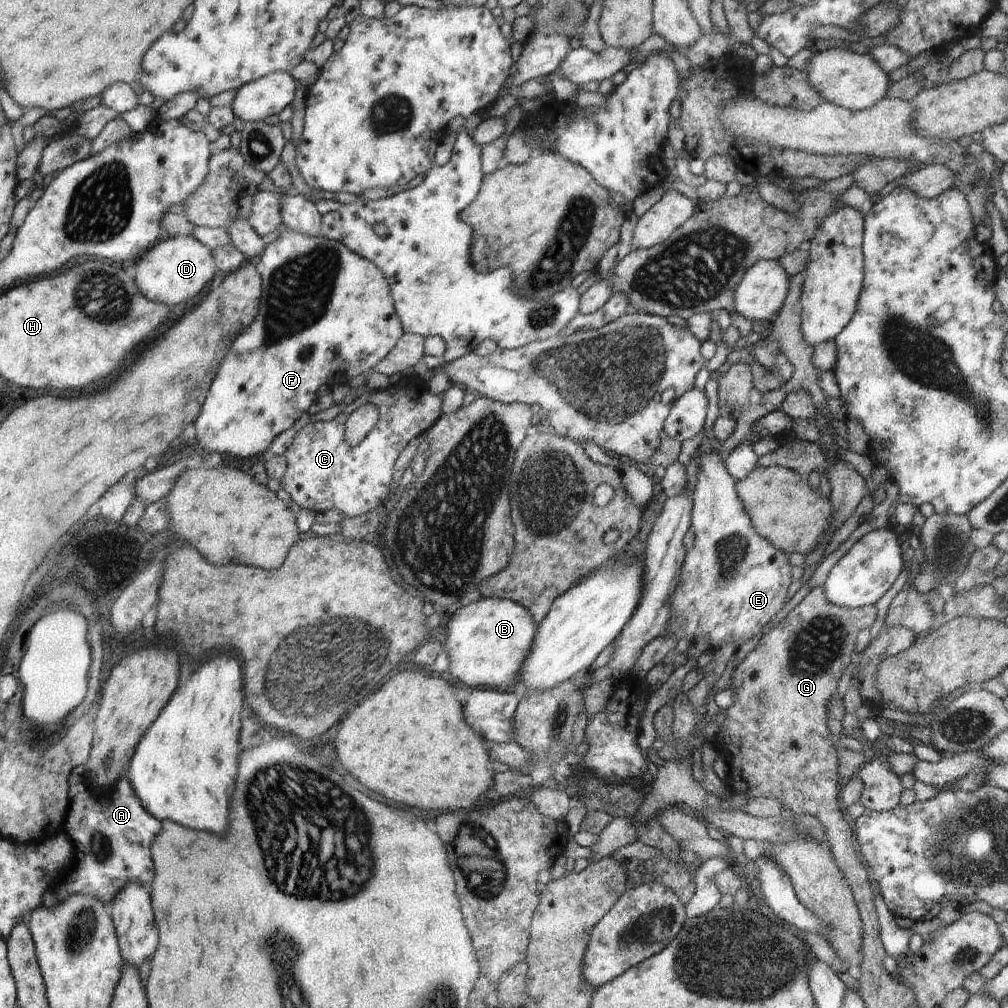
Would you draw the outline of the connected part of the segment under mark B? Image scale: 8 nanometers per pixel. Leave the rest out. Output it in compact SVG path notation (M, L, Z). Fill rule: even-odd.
M482 597L460 607L445 619L445 629L446 641L442 647L450 660L446 676L456 678L452 682L454 686L514 686L515 693L522 694L524 688L517 678L537 629L527 609L510 599Z

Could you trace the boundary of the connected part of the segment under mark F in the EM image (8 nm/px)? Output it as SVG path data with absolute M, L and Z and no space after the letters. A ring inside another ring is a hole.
M283 227L278 237L266 244L260 262L263 291L258 314L250 326L234 339L194 422L196 441L208 454L216 451L244 460L267 454L279 434L288 430L306 412L315 409L320 386L327 384L334 388L348 384L358 374L366 374L404 334L382 271L342 242L321 234L306 236Z

